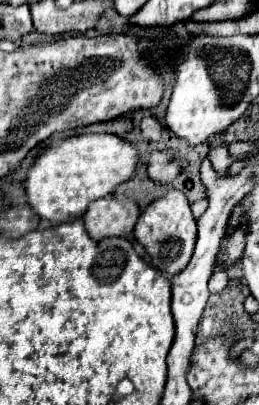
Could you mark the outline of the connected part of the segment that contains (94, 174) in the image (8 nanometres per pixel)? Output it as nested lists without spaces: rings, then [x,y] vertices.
[[[80,134],[80,136],[68,138],[52,138],[26,172],[24,190],[26,190],[28,204],[42,220],[48,220],[54,224],[70,222],[76,216],[84,214],[84,210],[88,208],[90,202],[112,194],[120,182],[128,180],[134,174],[136,156],[138,156],[136,148],[130,142],[126,142],[114,134]]]

